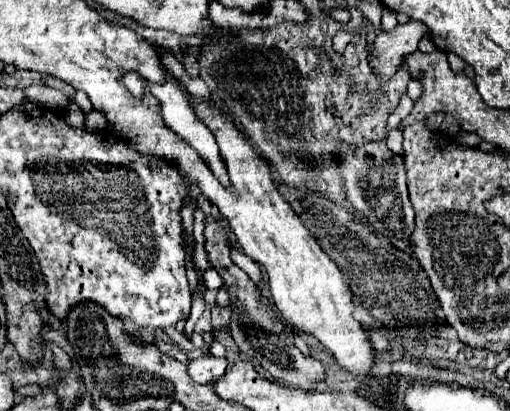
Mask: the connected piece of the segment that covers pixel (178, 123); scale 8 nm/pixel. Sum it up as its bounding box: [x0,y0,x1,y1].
[148,76,228,186]

